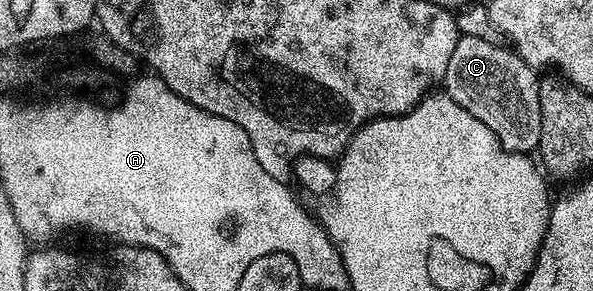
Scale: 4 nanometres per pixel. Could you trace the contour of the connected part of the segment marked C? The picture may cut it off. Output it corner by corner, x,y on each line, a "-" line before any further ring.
477,36
457,37
454,52
444,69
443,93
448,94
470,116
474,116
494,132
505,150
532,152
537,149
537,123
530,102
524,99
524,77
530,73
528,63
511,49
503,50

